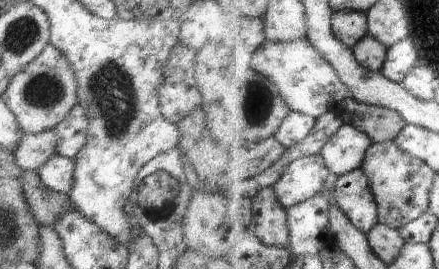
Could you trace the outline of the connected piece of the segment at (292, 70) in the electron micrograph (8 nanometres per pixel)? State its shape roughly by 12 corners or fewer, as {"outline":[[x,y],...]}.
{"outline":[[309,37],[267,41],[254,68],[317,119],[351,97]]}

